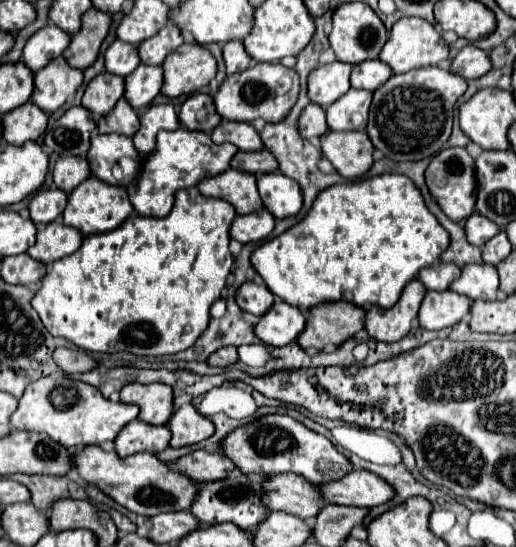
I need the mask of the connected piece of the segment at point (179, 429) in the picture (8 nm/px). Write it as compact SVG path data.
M185 403L179 409L175 409L167 425L171 429L171 441L169 441L171 447L199 443L211 437L215 431L213 423L207 417L199 415L191 403Z

